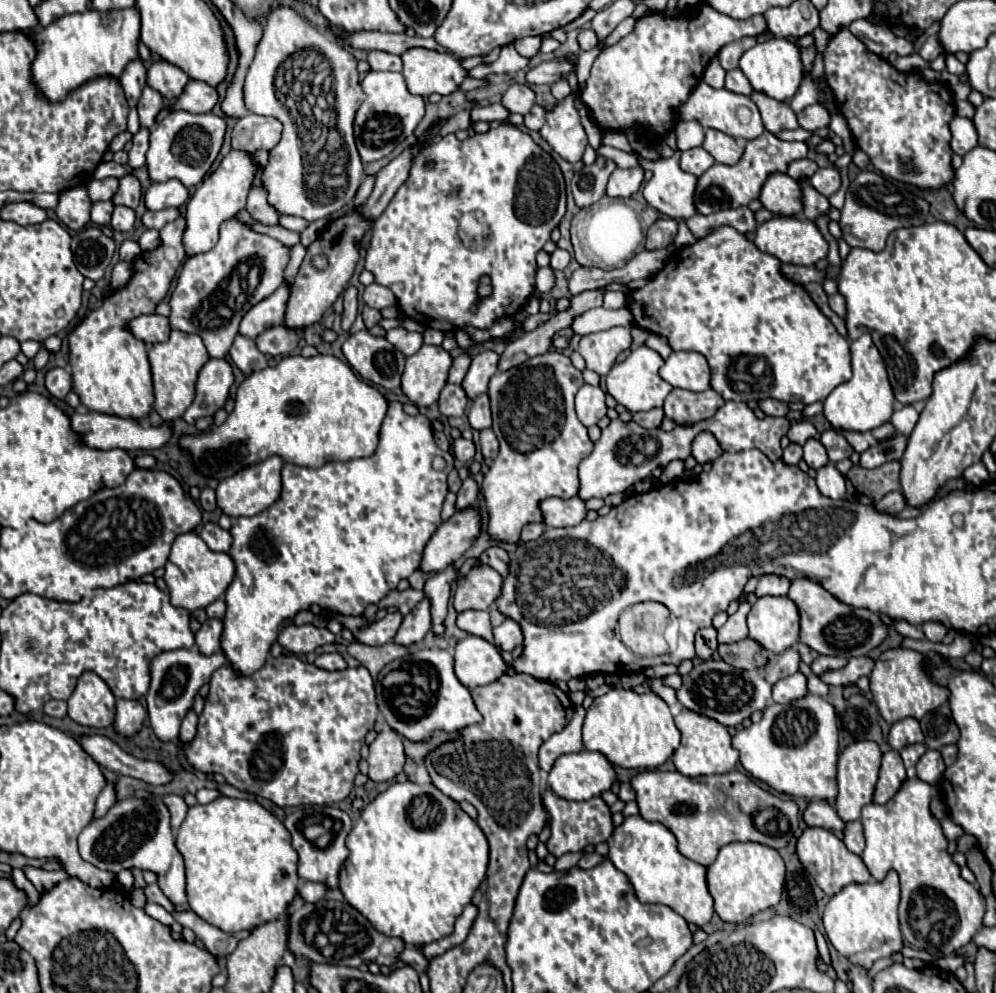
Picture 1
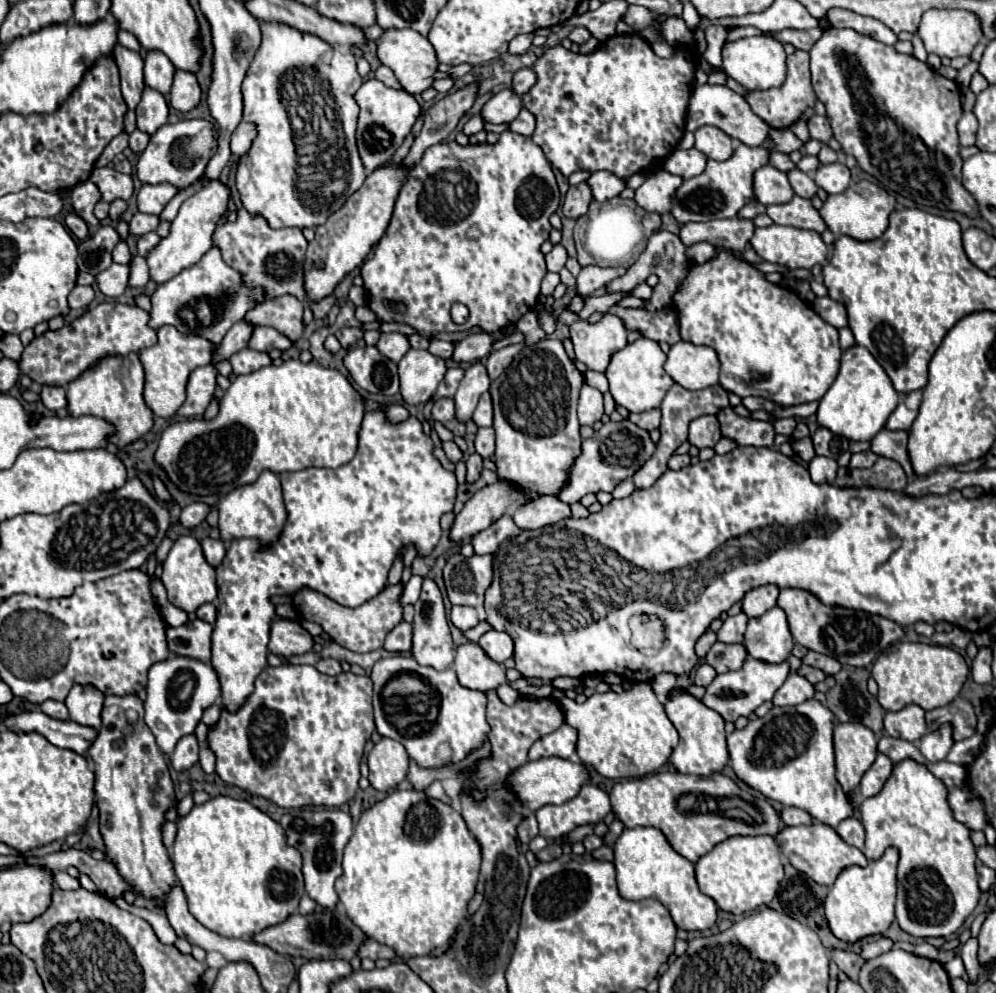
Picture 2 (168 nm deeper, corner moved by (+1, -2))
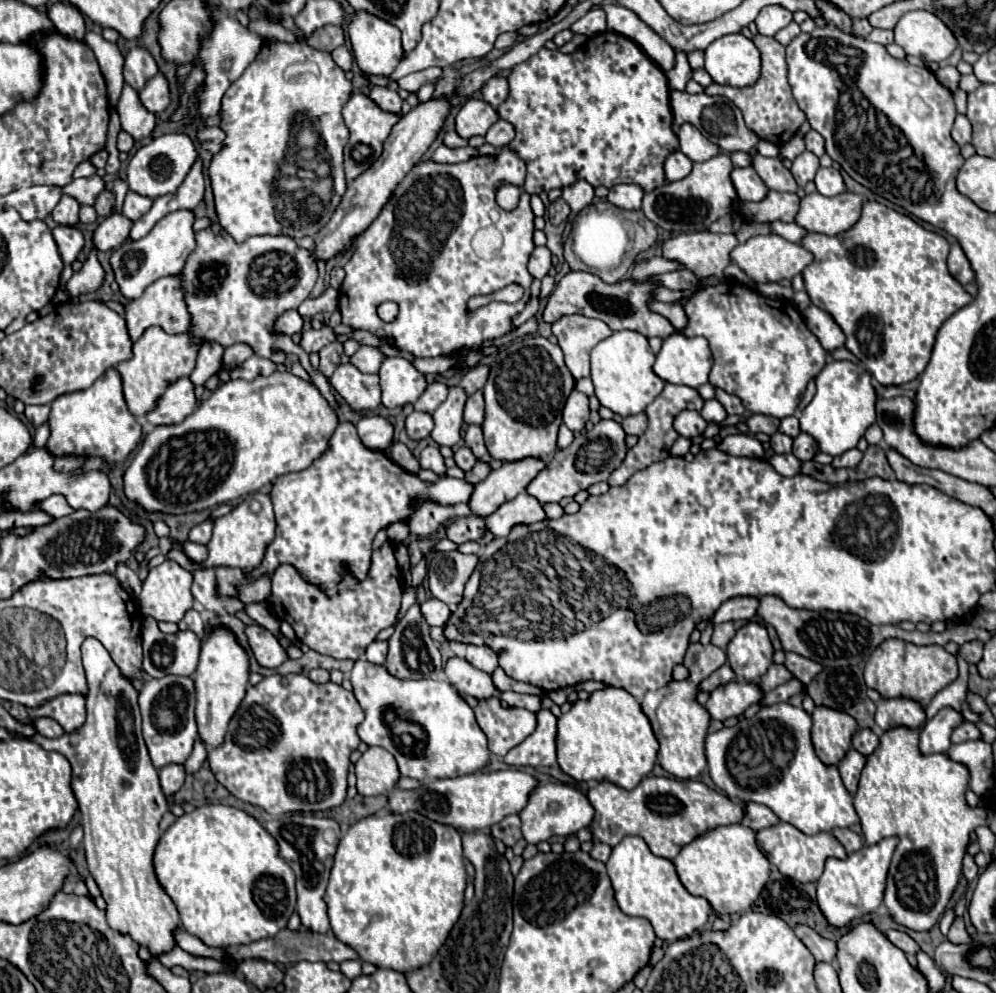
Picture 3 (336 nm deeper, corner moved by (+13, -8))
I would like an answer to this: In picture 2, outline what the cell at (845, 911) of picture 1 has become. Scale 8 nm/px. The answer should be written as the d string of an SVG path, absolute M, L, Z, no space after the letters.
M888 847L880 859L870 861L866 867L846 867L840 871L826 897L826 919L838 939L854 943L856 939L866 935L886 933L886 929L894 921L897 864L898 849Z

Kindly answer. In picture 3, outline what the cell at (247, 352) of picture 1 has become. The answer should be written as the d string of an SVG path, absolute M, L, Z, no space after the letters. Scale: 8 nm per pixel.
M258 355L246 359L242 365L236 365L234 369L230 369L230 377L232 379L246 379L252 381L258 375L270 375L276 371L276 365L270 359L262 359Z

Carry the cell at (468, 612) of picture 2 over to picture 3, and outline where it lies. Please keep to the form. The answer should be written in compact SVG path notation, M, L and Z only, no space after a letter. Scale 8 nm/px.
M428 599L422 603L422 615L426 617L426 621L430 625L438 625L438 627L444 627L452 615L452 611L448 609L446 603L438 601L438 599Z

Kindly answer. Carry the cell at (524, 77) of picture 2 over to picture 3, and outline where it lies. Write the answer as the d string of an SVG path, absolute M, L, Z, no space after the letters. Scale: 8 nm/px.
M492 77L484 87L482 87L484 101L490 103L492 107L498 107L506 101L508 97L508 81L504 77Z

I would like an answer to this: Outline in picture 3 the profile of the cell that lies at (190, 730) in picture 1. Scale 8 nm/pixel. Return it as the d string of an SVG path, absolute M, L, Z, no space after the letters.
M170 763L170 765L166 765L166 767L160 769L160 785L162 785L162 791L166 795L174 795L182 787L184 779L186 779L184 765Z

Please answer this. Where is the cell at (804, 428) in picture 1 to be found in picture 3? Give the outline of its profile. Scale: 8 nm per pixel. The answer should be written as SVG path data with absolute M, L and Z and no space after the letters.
M748 415L746 423L752 433L766 433L766 435L774 435L780 427L780 419L768 415Z

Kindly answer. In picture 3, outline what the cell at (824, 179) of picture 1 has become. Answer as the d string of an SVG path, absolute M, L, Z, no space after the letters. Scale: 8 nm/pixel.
M820 167L818 173L816 173L816 177L814 177L814 183L816 183L818 193L828 195L828 197L838 195L838 193L842 193L846 189L840 171L834 169L834 167L828 167L828 169L822 169Z

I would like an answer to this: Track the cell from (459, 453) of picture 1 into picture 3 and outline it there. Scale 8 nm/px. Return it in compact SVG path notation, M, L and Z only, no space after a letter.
M424 447L420 453L420 465L422 469L432 469L434 473L446 473L446 465L444 465L444 457L440 455L438 447Z

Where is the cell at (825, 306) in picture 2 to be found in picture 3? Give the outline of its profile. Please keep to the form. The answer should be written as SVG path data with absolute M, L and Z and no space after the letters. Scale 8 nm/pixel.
M810 305L802 311L802 317L804 317L806 327L820 339L820 343L826 351L832 351L832 349L838 349L844 345L846 337L842 333L842 329L838 327L838 323L830 317L830 313L826 313L824 309L820 309L816 305Z

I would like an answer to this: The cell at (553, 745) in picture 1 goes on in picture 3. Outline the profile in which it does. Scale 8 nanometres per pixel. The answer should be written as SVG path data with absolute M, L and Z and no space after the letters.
M542 709L536 713L538 727L536 731L522 741L518 747L510 749L504 757L504 763L512 767L552 767L556 765L556 717Z

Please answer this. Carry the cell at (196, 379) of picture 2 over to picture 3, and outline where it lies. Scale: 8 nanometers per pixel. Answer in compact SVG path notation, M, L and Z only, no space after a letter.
M190 377L178 379L174 385L166 389L166 393L158 401L158 409L146 415L150 425L176 425L196 409L194 383Z

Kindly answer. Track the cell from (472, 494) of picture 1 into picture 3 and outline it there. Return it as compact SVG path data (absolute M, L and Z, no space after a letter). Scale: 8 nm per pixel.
M460 447L456 453L454 453L454 461L456 461L456 465L464 471L464 473L468 473L474 465L476 465L476 457L470 453L470 449L466 449L466 447Z

